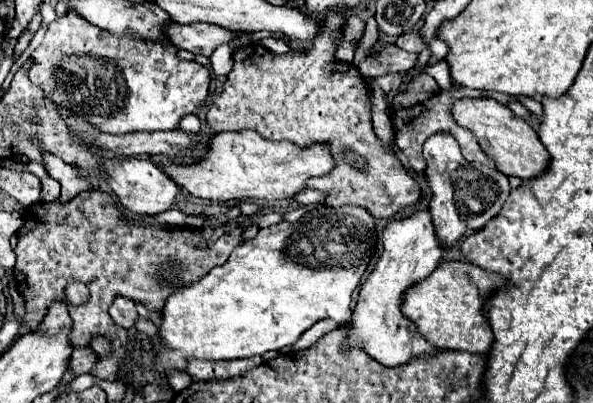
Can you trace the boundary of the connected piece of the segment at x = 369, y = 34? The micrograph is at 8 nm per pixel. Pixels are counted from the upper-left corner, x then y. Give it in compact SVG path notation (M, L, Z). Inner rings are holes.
M370 17L366 21L366 27L361 42L355 50L352 65L358 67L359 64L366 59L369 50L378 40L379 31L377 30L377 22L374 17Z

